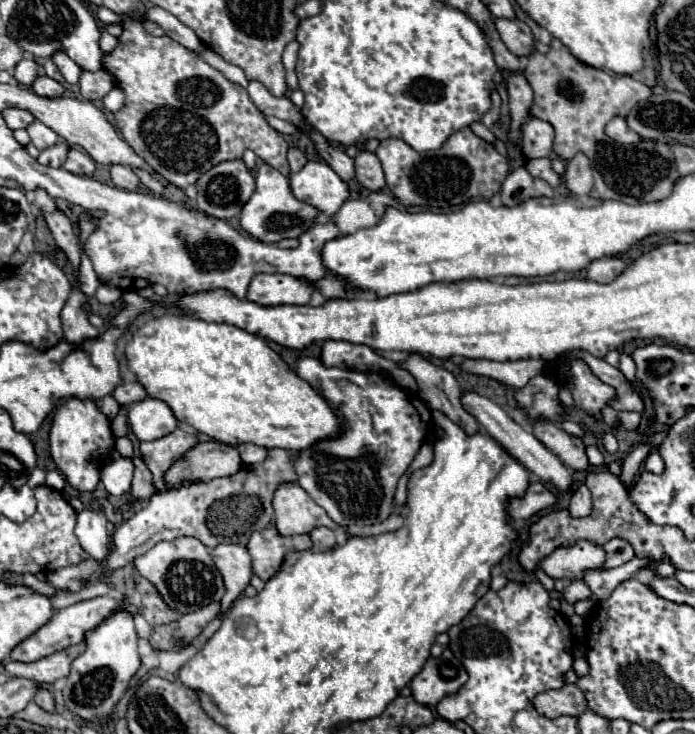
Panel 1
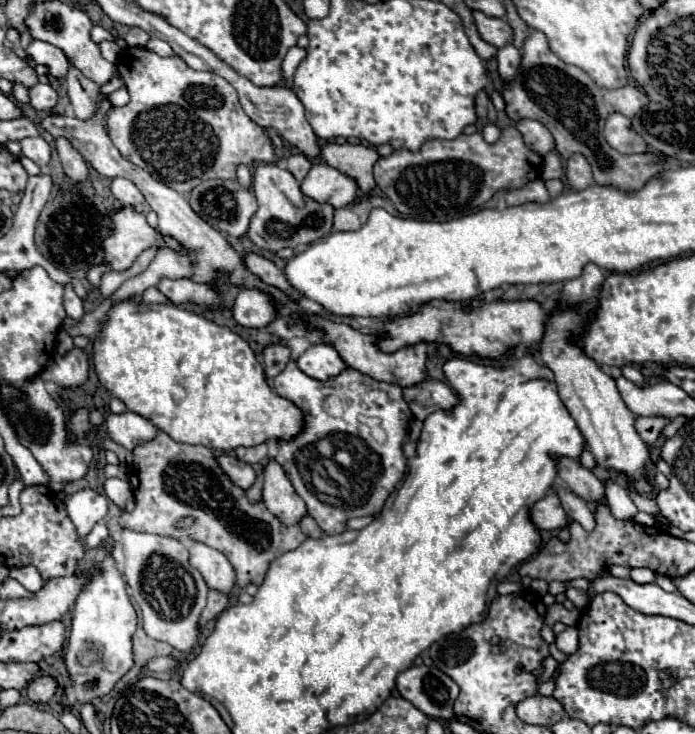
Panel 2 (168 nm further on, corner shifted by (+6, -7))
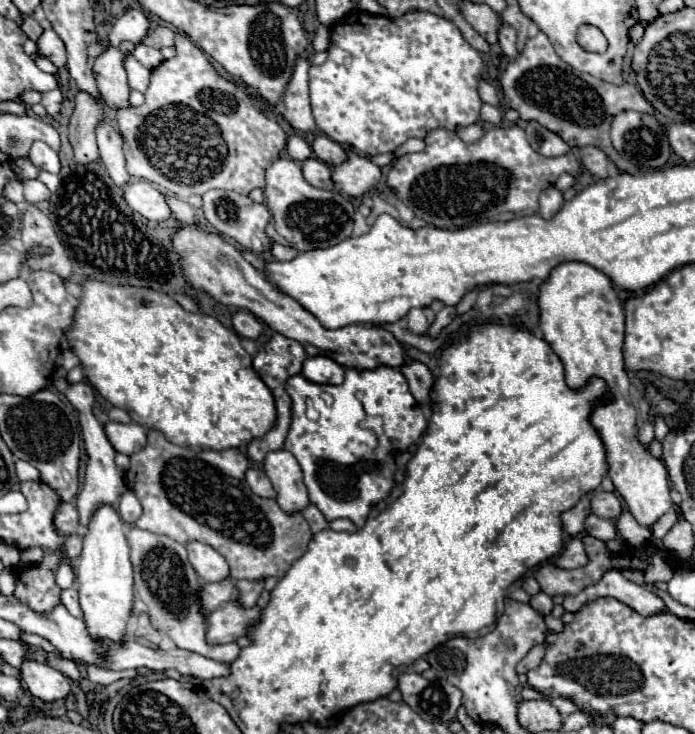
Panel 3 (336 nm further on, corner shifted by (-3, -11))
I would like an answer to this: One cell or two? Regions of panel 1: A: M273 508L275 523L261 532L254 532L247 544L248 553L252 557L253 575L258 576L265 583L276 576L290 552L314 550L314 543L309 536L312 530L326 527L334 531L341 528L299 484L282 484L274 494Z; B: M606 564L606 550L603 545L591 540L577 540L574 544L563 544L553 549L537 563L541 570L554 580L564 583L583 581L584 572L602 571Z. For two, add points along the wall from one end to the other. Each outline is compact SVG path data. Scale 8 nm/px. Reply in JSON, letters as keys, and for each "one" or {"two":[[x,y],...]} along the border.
{"A":{"two":[[275,523],[276,530],[282,535],[308,535]]},"B":"one"}

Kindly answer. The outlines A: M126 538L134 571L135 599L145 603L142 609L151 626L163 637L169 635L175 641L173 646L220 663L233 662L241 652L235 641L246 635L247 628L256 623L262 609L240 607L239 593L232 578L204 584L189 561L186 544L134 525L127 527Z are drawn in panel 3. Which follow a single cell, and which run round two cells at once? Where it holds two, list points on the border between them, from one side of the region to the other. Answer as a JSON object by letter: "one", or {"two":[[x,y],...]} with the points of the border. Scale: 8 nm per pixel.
{"A":{"two":[[203,583],[199,598],[200,606],[207,622],[205,638],[210,643],[234,642]]}}

